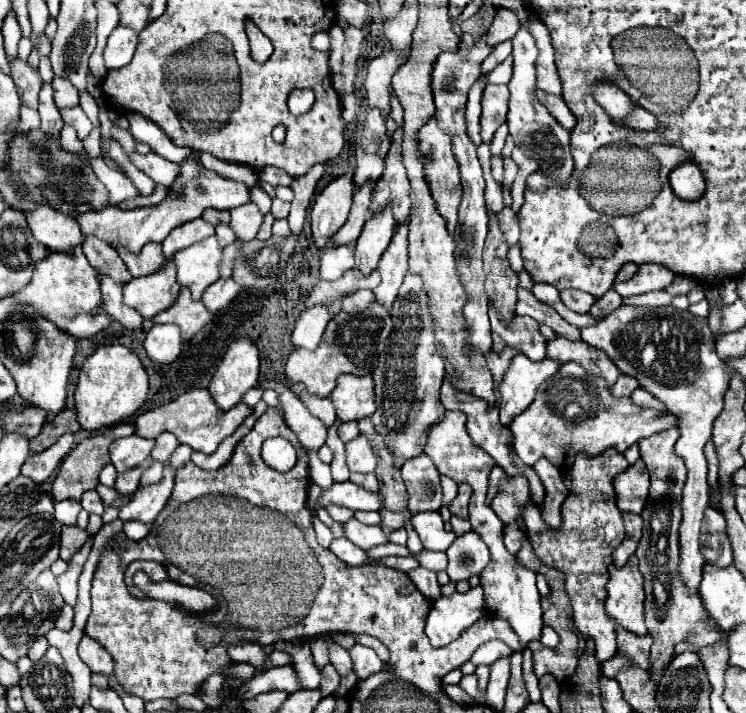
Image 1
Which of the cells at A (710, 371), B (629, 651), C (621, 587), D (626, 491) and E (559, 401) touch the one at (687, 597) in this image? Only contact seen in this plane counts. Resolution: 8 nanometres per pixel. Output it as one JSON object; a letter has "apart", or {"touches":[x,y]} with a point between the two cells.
{"A":{"touches":[681,512]},"B":{"touches":[649,650]},"C":{"touches":[643,591]},"D":{"touches":[649,483]},"E":{"touches":[656,433]}}

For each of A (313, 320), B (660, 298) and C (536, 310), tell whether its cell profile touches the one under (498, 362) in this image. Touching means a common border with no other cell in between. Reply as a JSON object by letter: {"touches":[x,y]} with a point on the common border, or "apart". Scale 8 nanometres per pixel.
{"A":"apart","B":"apart","C":"apart"}

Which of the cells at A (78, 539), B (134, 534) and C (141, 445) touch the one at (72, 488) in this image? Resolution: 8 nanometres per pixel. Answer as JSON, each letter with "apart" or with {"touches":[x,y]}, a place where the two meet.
{"A":"apart","B":"apart","C":{"touches":[113,442]}}

